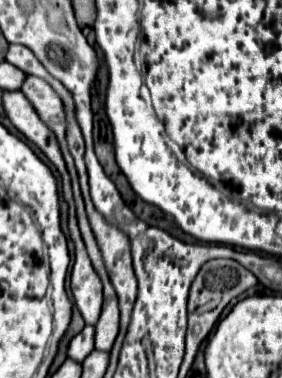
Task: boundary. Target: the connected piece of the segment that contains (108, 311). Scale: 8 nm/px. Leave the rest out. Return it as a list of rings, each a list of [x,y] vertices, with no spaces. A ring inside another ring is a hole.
[[[96,264],[96,270],[104,284],[104,308],[102,308],[102,316],[96,324],[96,350],[110,352],[112,344],[118,336],[118,330],[120,330],[120,308],[118,308],[116,290],[110,284],[106,268],[102,264]]]

